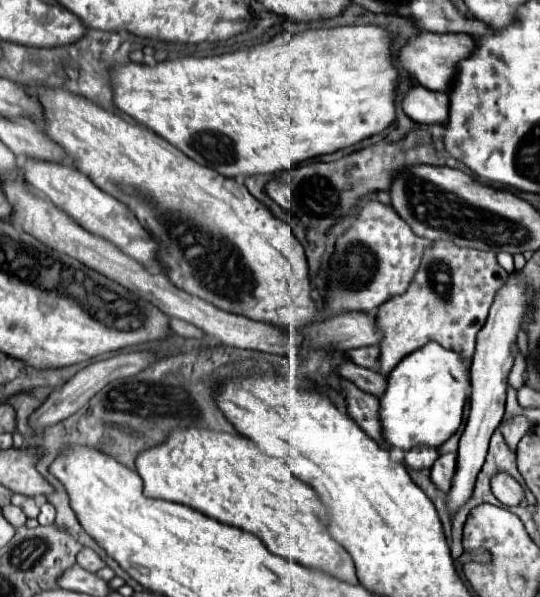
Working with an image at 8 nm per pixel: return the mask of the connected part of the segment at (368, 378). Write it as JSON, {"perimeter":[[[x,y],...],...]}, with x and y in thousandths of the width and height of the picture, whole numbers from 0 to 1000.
{"perimeter":[[[646,603],[631,606],[620,620],[624,620],[624,626],[628,626],[631,633],[643,633],[643,637],[657,640],[669,653],[676,653],[676,657],[683,657],[683,660],[706,663],[709,653],[713,653],[717,637],[706,633],[706,626],[698,626],[698,623],[691,623],[691,620],[680,620],[680,616],[672,616],[672,613],[661,613],[661,610],[646,606]]]}

